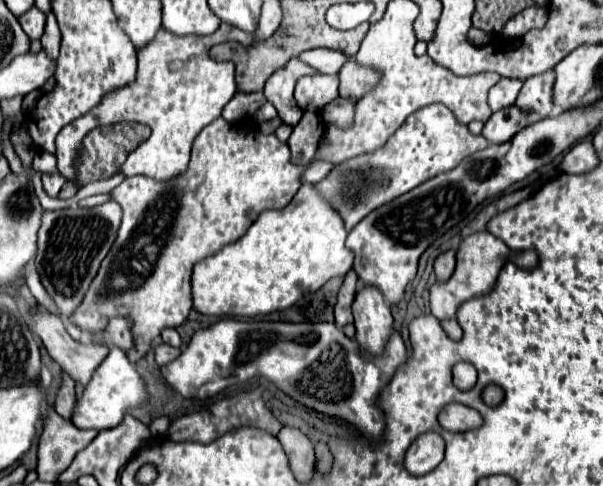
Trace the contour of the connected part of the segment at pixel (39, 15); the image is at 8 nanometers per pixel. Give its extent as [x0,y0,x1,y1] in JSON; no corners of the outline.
[19,6,45,40]

